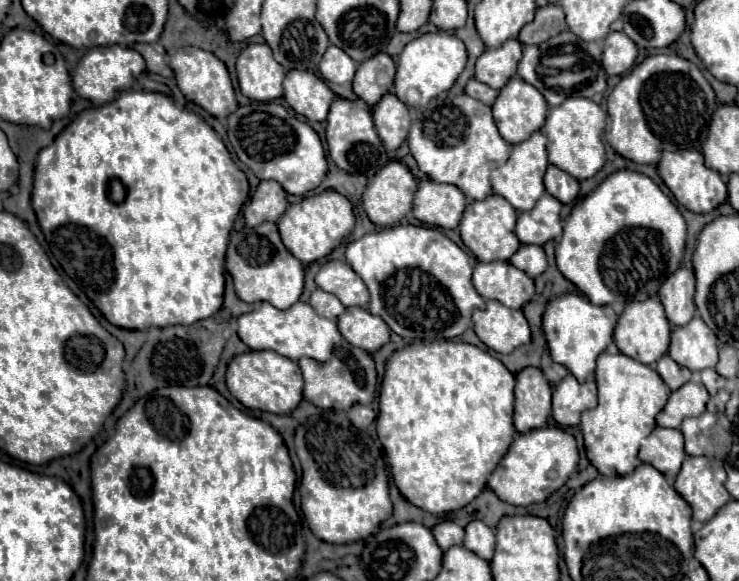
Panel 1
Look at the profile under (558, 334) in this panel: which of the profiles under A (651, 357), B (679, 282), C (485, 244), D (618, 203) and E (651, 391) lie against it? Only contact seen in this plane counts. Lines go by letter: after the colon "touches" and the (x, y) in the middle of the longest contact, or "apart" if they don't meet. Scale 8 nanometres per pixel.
A: touches (614, 328)
B: apart
C: apart
D: touches (594, 302)
E: touches (596, 361)

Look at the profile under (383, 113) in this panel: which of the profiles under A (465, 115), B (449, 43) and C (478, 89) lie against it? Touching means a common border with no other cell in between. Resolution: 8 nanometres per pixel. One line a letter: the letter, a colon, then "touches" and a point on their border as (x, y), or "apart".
A: touches (409, 129)
B: touches (402, 101)
C: apart

